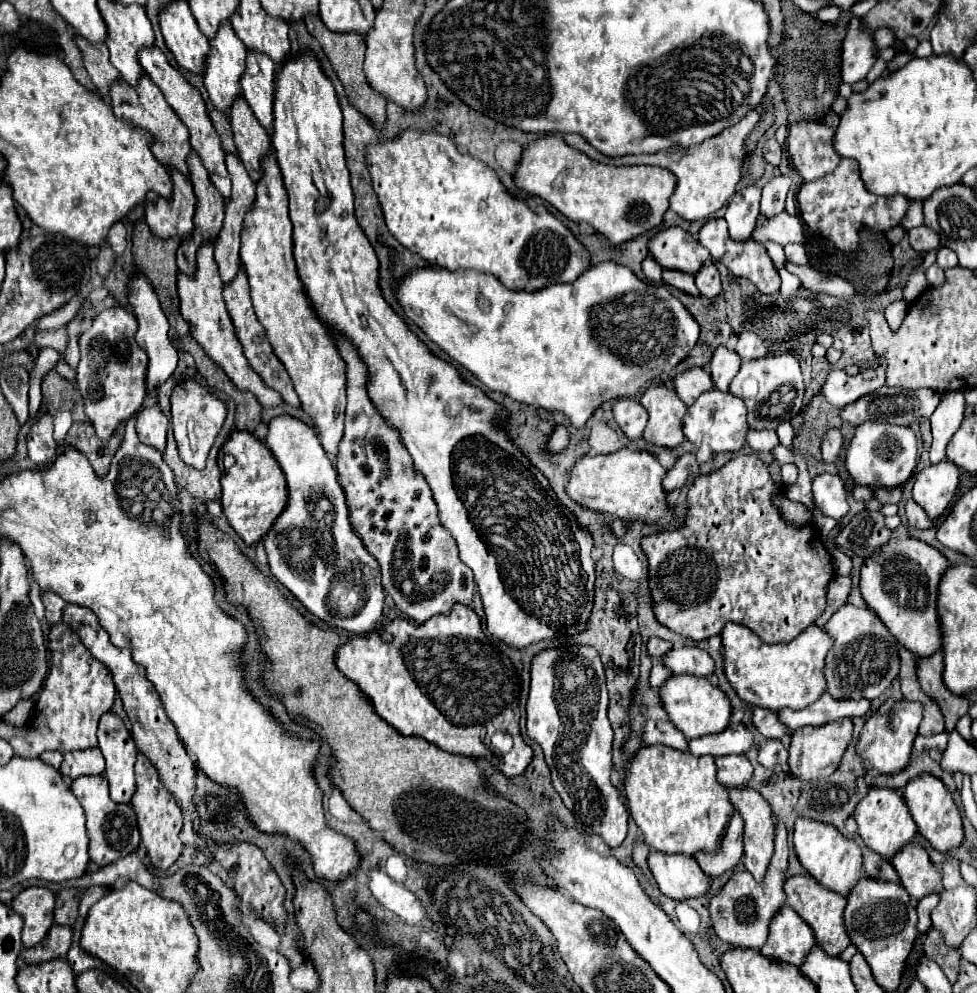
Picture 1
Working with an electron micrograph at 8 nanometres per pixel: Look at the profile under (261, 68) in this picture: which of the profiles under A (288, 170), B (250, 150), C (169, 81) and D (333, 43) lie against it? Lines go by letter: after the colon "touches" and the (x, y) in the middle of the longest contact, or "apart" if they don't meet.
A: touches (273, 100)
B: touches (253, 114)
C: apart
D: apart

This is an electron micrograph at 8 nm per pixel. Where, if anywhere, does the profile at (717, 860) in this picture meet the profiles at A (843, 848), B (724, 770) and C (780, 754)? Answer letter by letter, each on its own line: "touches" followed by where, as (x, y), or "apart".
A: apart
B: apart
C: apart

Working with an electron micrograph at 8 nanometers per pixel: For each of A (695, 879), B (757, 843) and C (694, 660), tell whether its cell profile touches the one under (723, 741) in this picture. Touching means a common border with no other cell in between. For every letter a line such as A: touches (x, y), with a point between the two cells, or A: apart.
A: apart
B: apart
C: apart

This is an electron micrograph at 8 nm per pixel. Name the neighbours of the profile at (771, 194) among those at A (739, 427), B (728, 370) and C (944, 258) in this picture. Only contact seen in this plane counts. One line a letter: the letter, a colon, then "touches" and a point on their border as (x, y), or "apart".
A: apart
B: apart
C: apart

